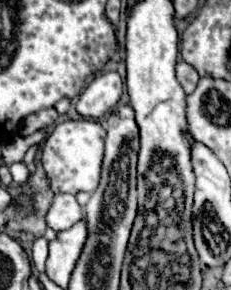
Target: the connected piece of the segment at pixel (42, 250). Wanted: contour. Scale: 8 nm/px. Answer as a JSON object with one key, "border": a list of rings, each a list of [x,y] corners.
{"border":[[[39,237],[35,243],[33,243],[33,255],[31,255],[35,267],[39,273],[45,273],[45,261],[47,261],[47,239],[45,237]]]}

